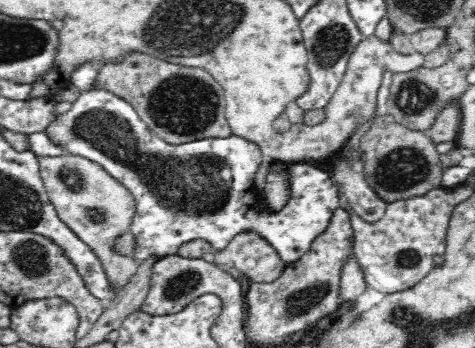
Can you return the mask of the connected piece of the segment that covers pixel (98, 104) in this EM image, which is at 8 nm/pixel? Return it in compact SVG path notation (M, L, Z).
M78 67L74 73L72 73L71 85L79 91L77 93L77 98L70 105L70 109L66 111L63 115L56 115L54 120L50 120L44 127L44 135L54 144L57 145L63 151L68 154L79 155L94 162L100 164L102 167L106 168L110 175L114 176L126 189L131 191L135 201L135 214L131 223L130 230L134 232L136 236L136 249L134 249L133 257L137 261L142 261L146 256L152 254L158 254L160 257L165 255L176 254L177 249L184 242L190 241L191 239L202 238L214 246L215 250L224 249L227 243L230 243L231 239L236 238L236 235L240 233L256 233L267 243L283 259L285 262L295 262L298 261L305 253L309 253L312 242L321 233L326 231L328 227L334 210L340 208L340 184L333 178L332 170L330 165L318 164L312 162L300 162L300 163L287 163L285 164L285 173L287 173L287 187L289 187L289 194L286 203L279 210L269 209L268 203L260 201L256 195L260 195L258 188L261 188L262 177L265 171L264 166L262 166L263 155L259 151L259 147L255 143L250 143L244 141L240 137L235 135L230 135L228 139L226 138L208 138L199 140L190 140L188 143L181 143L178 145L170 144L163 140L160 136L156 135L152 130L148 129L145 123L140 120L138 113L132 107L131 103L128 103L125 99L118 97L111 91L106 90L106 88L98 84L98 69L92 69L92 67Z

